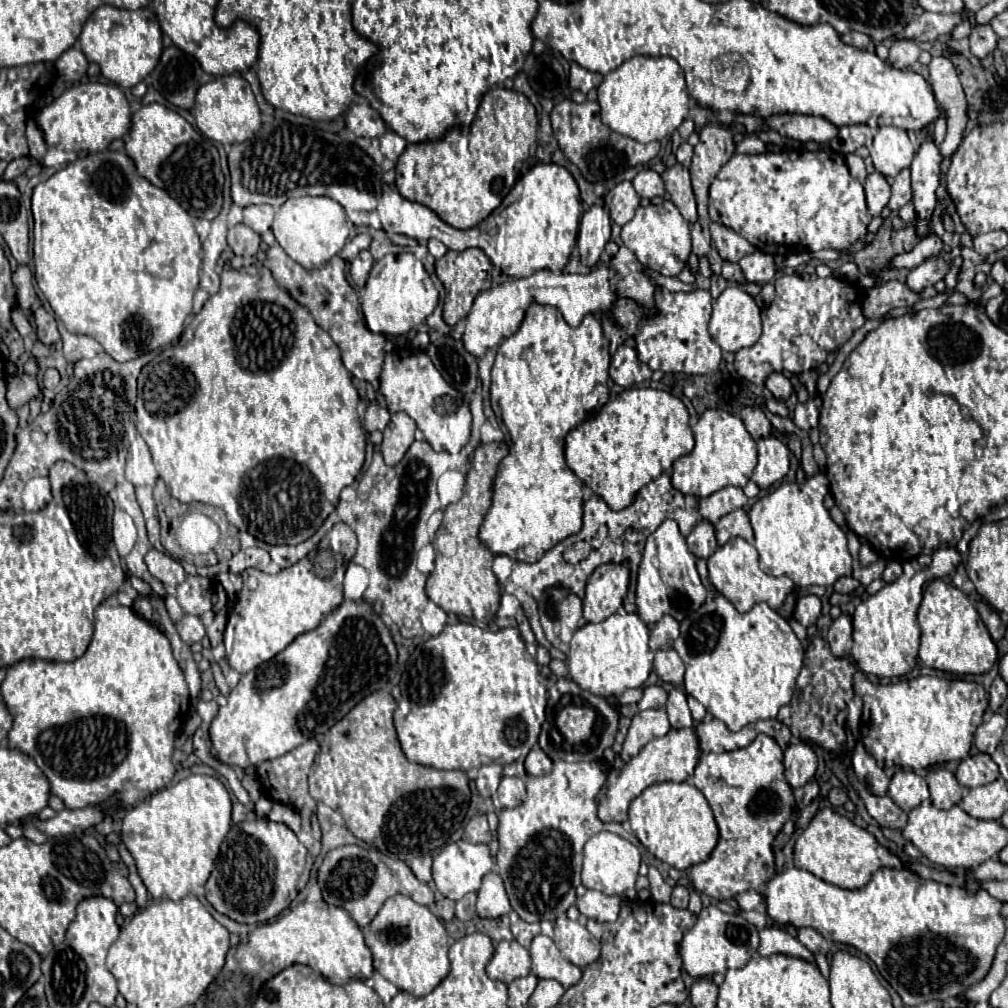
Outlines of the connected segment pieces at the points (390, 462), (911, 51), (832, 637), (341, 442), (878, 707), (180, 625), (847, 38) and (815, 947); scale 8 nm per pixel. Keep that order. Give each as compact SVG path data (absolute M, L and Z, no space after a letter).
M391 414L391 422L383 432L383 444L381 444L381 454L385 458L387 466L395 466L403 460L405 452L413 444L413 434L415 434L415 422L403 414Z
M895 40L889 48L889 62L895 68L909 68L919 58L919 46L915 40Z
M841 614L833 622L827 642L831 646L831 652L835 652L835 656L849 656L853 646L853 620L849 614Z
M217 216L203 242L203 272L199 282L205 292L217 294L203 304L203 310L189 322L175 346L163 352L154 350L123 364L105 352L99 354L99 364L103 364L103 368L95 368L95 392L103 392L103 396L123 396L123 392L129 392L131 405L137 400L135 429L125 430L129 446L123 478L117 478L117 486L111 490L115 506L131 506L129 514L133 516L131 518L123 510L115 510L113 514L113 542L121 560L125 560L137 542L133 520L139 520L139 516L145 516L153 548L159 552L165 550L159 542L159 516L153 498L153 486L159 476L167 484L169 494L179 502L217 506L227 514L227 520L233 526L249 532L261 542L299 544L311 538L323 520L337 508L341 490L355 482L365 462L367 438L355 412L359 394L351 382L351 374L341 362L337 344L315 324L307 308L297 304L275 282L271 284L259 276L239 272L223 272L219 290L215 264L227 248L225 236L225 218Z
M857 672L853 688L855 694L863 698L861 740L881 768L909 766L913 770L925 770L929 766L967 758L975 730L983 722L983 714L989 706L989 696L981 684L937 676L873 684Z
M185 614L175 626L177 626L177 632L185 644L201 642L201 638L205 636L205 628L201 624L201 618L197 618L197 616Z
M847 32L847 34L841 36L841 40L843 40L845 44L855 46L855 48L867 48L869 42L871 42L871 38L869 38L867 34L861 34L861 32Z
M797 928L797 940L809 948L811 952L819 952L819 954L827 954L831 948L831 942L827 938L823 938L819 932L815 932L813 928Z

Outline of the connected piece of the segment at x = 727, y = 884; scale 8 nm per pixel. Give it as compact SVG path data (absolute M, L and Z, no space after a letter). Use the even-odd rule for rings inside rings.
M759 734L745 748L721 752L721 754L715 754L715 752L701 754L695 774L691 776L691 782L707 798L707 802L715 814L715 822L719 826L719 842L717 842L715 850L711 852L711 856L705 862L695 864L689 870L693 886L699 892L703 892L711 898L717 898L717 900L729 900L729 898L735 898L737 894L747 892L747 890L761 892L765 888L765 884L777 874L775 856L773 856L773 848L771 848L775 834L783 828L783 824L795 812L793 790L785 782L785 776L783 776L783 750L771 736Z

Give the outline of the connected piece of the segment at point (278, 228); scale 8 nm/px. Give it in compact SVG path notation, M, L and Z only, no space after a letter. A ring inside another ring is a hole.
M303 196L303 198L291 198L287 200L279 212L275 214L275 222L271 226L279 246L303 268L313 270L325 266L333 256L341 252L349 238L349 226L345 210L339 202L327 198L327 196Z

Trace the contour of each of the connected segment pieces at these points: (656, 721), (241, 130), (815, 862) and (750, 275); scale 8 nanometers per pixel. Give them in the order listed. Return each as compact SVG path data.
M655 708L655 710L639 712L633 718L631 728L627 732L627 738L623 742L623 754L637 756L639 750L647 742L651 742L651 740L655 740L659 736L665 736L669 730L671 730L671 726L669 726L665 708Z
M239 74L219 76L213 82L207 82L199 88L195 106L193 106L197 128L211 140L221 144L239 144L253 138L261 128L261 114L251 92L251 86Z
M821 808L795 842L795 866L833 886L855 890L865 886L871 874L879 868L901 868L901 860L883 846L879 850L879 842L867 830L855 826L831 808Z
M755 250L753 254L747 254L745 258L739 260L741 272L745 276L747 282L755 282L755 284L767 284L775 278L775 262L773 256Z

